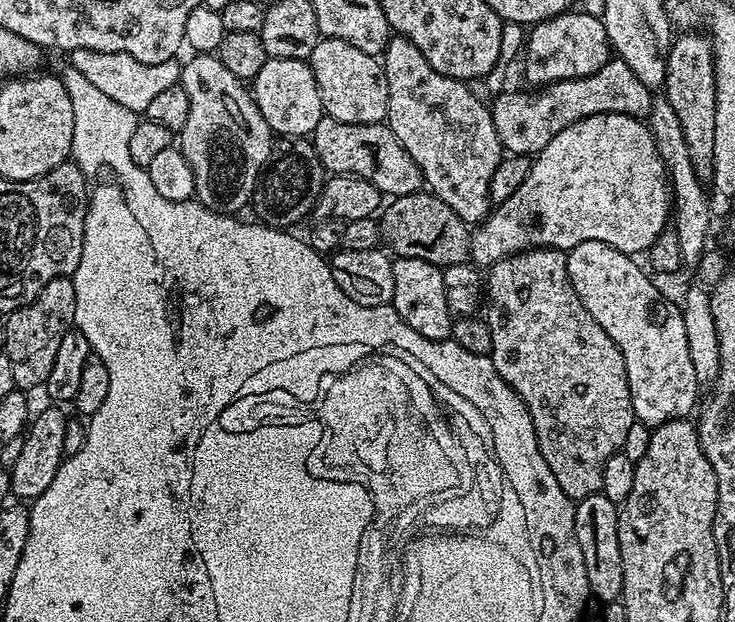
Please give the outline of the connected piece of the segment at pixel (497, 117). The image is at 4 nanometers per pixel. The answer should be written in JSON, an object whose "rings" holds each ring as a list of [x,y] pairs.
{"rings":[[[609,58],[606,66],[589,76],[574,78],[573,80],[554,80],[545,83],[539,90],[528,90],[532,92],[504,92],[496,101],[491,101],[490,107],[494,118],[494,130],[498,130],[501,149],[513,156],[531,157],[538,154],[548,145],[554,134],[562,134],[566,126],[574,126],[582,118],[590,118],[590,114],[626,114],[627,116],[638,116],[647,118],[651,114],[654,101],[653,89],[645,86],[644,81],[630,70],[626,61],[619,58]]]}

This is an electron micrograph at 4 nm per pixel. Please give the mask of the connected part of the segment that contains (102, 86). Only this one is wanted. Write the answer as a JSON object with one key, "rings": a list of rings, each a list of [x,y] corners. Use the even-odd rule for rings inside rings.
{"rings":[[[79,48],[70,54],[70,64],[71,67],[78,69],[90,83],[98,86],[98,90],[102,90],[102,94],[114,98],[114,102],[126,106],[126,110],[137,114],[143,114],[146,106],[150,106],[152,99],[161,90],[179,84],[182,67],[179,59],[147,64],[138,62],[138,58],[130,58],[130,54],[125,52],[103,52],[85,48]]]}

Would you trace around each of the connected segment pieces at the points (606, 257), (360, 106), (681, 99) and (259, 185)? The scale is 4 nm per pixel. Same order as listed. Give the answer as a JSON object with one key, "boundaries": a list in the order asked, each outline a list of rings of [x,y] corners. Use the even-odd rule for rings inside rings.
{"boundaries":[[[[582,242],[567,249],[566,255],[570,282],[578,298],[582,298],[582,306],[586,306],[586,310],[590,310],[590,318],[594,318],[594,322],[598,322],[598,326],[602,326],[602,330],[610,334],[614,346],[618,346],[626,362],[626,378],[630,386],[633,417],[651,429],[671,420],[691,417],[697,411],[702,384],[696,380],[694,365],[690,360],[686,325],[681,309],[654,288],[651,275],[647,271],[644,273],[632,261],[635,259],[629,253],[614,246],[606,246],[606,242]]],[[[322,38],[308,56],[312,73],[318,82],[318,94],[322,98],[325,113],[343,124],[379,124],[388,118],[388,83],[384,77],[383,63],[377,57],[350,46],[350,42]]],[[[690,30],[672,41],[668,59],[662,73],[663,99],[674,108],[682,124],[682,137],[689,146],[690,161],[702,182],[712,179],[714,162],[714,110],[716,109],[716,56],[712,53],[712,42],[707,35]]],[[[308,136],[277,139],[256,182],[256,189],[252,191],[251,211],[256,211],[255,219],[269,228],[295,229],[299,220],[307,221],[311,217],[312,208],[320,197],[320,191],[324,189],[325,179],[326,169]]]]}

